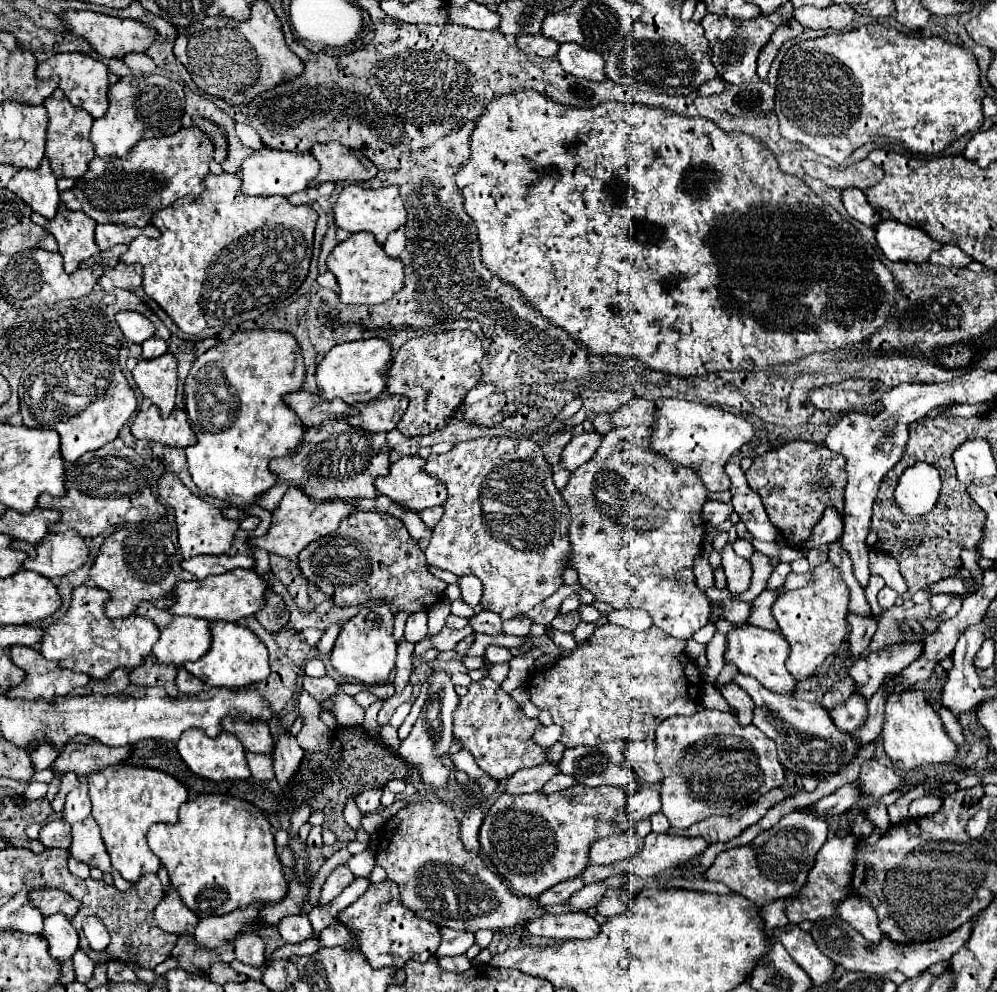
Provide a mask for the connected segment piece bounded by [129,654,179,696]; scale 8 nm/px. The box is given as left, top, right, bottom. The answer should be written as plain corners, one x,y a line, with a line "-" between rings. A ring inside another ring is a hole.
149,654
145,658
145,664
139,668
133,668
129,672
129,678
133,684
137,686
165,686
169,696
177,696
177,684
175,684
175,676
177,676
177,666
173,664
161,664
153,654

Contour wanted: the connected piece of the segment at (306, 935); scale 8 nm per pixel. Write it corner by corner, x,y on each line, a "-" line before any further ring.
289,916
289,918
283,918
277,926
277,930
281,932
283,940
289,942
289,944
301,944
305,940
309,940
313,936
313,926
309,922
307,916

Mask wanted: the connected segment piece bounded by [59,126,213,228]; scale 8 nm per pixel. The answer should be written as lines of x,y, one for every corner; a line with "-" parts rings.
183,128
173,136
141,140
123,158
95,158
85,176
75,180
71,190
59,194
69,210
81,210
99,224
125,224
143,228
157,210
171,206
179,198
199,196
203,178
209,174
213,144
199,128

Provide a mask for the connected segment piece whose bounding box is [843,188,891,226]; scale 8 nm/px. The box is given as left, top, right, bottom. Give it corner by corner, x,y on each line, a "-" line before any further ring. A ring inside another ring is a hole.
857,188
843,190
843,206
847,208
851,218
855,218
857,222
861,222
865,226
875,226
877,222
891,218
891,214
887,210
877,210
877,208
869,206
865,194

